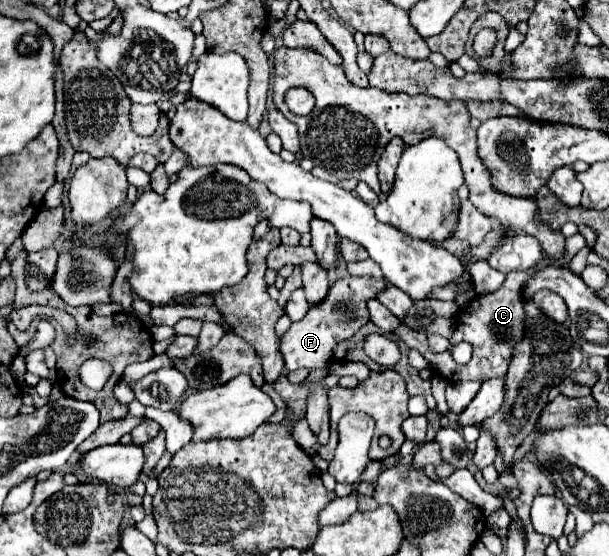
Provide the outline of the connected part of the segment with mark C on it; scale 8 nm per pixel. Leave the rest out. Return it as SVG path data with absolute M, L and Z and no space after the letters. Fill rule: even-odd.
M538 263L536 268L530 268L526 272L510 272L506 276L506 282L496 292L478 296L464 310L460 310L456 330L454 330L454 336L450 338L450 342L456 344L460 340L466 340L466 342L472 344L472 348L474 348L472 360L468 364L464 364L464 366L456 364L454 358L450 356L450 352L442 352L442 354L430 352L430 348L426 344L426 336L422 336L422 332L410 330L408 326L400 324L394 330L394 334L402 342L406 342L408 348L418 350L428 360L430 368L436 374L440 374L442 378L448 378L448 380L490 380L490 378L504 376L504 372L508 372L508 360L512 360L512 348L516 346L516 342L520 342L524 338L522 284L524 284L526 276L532 276L540 268L543 268L543 263Z

